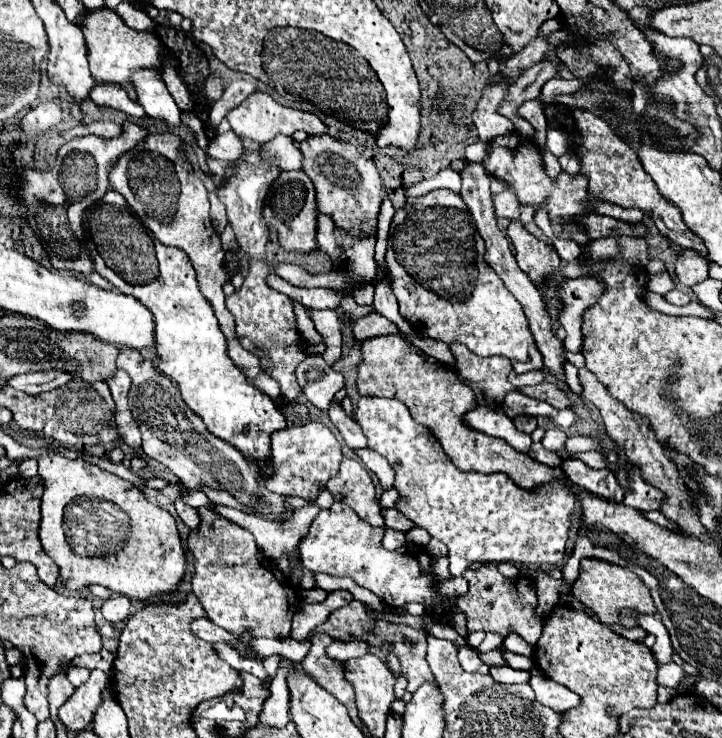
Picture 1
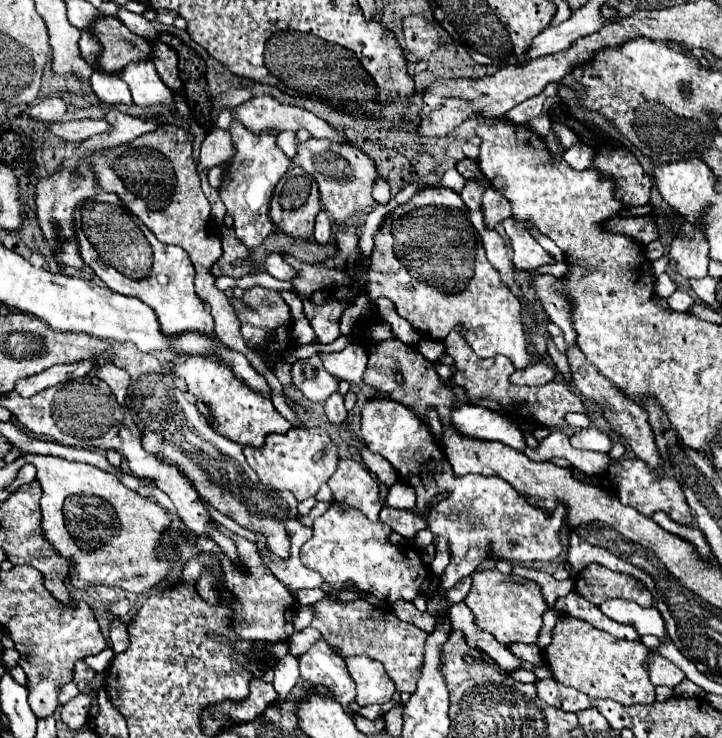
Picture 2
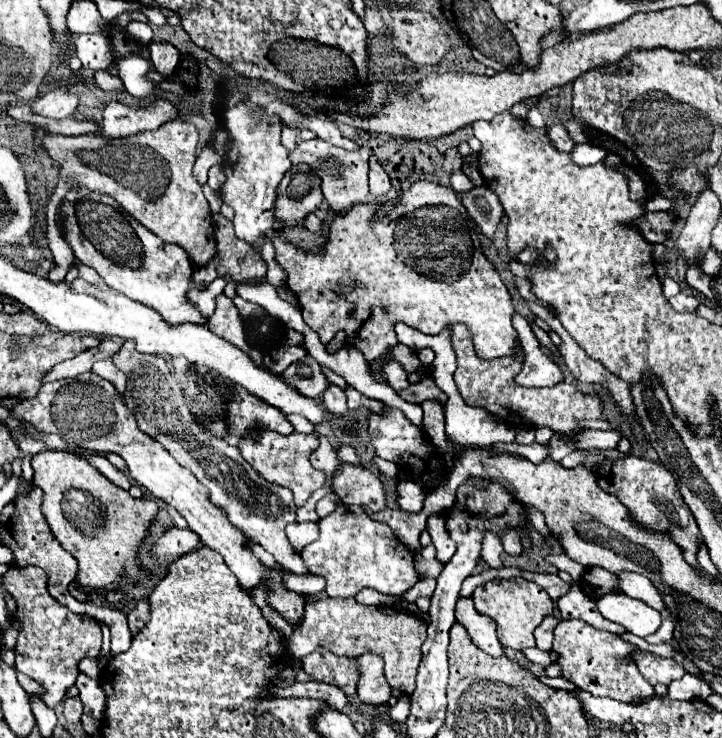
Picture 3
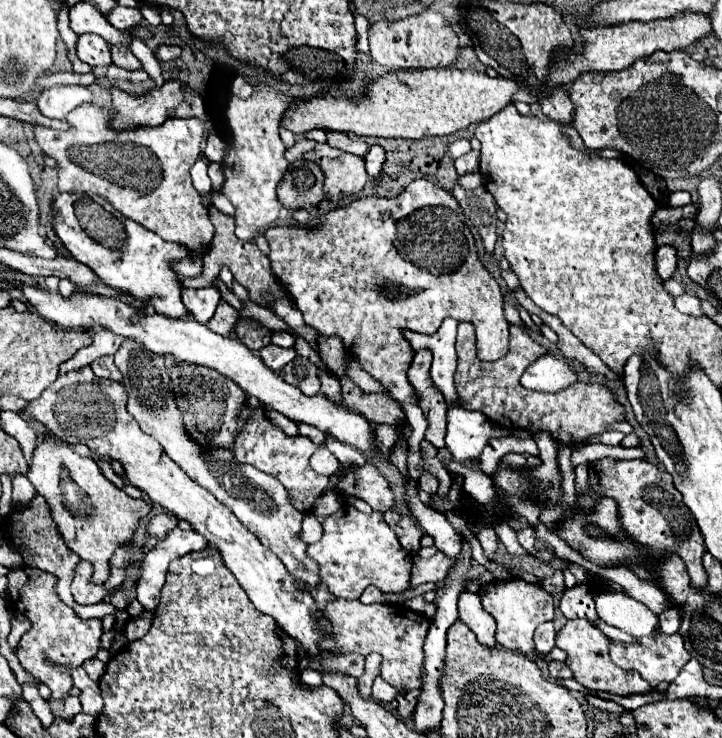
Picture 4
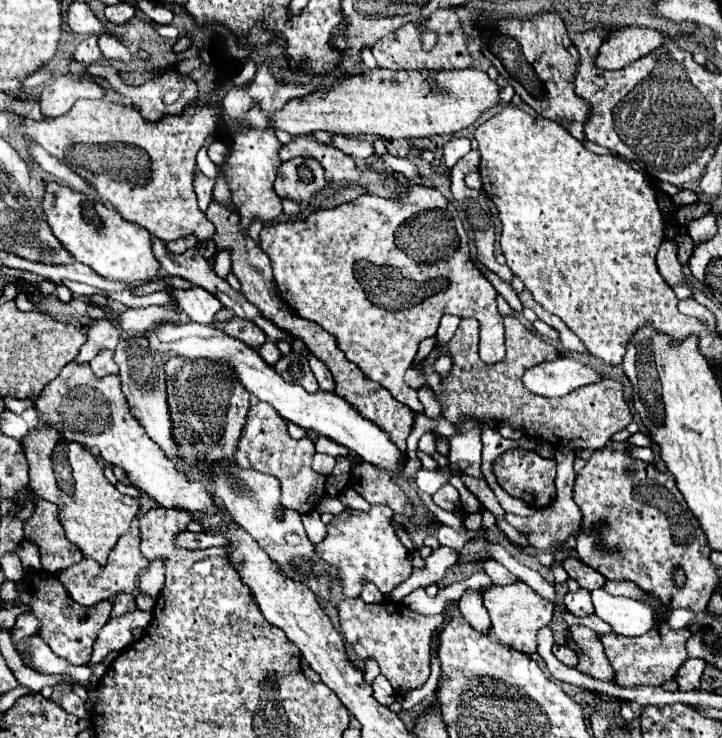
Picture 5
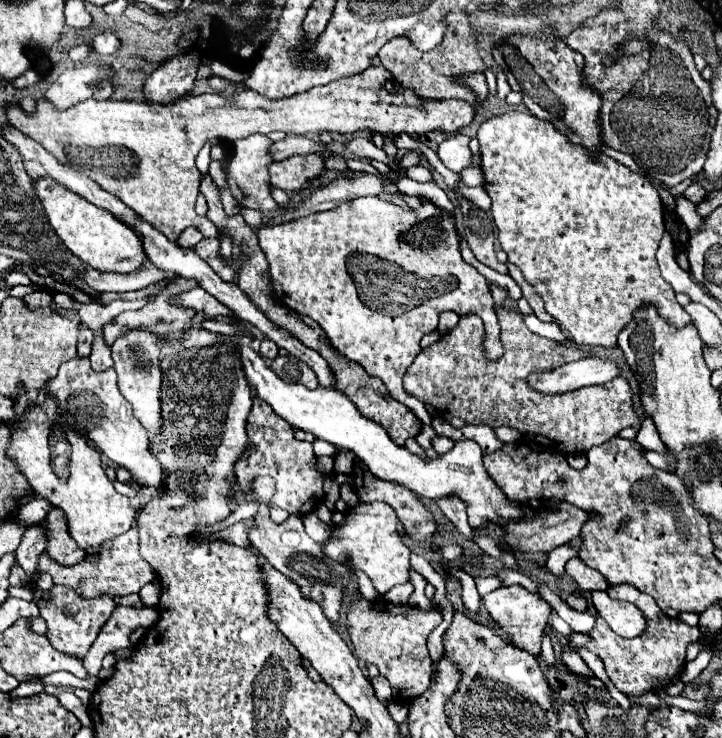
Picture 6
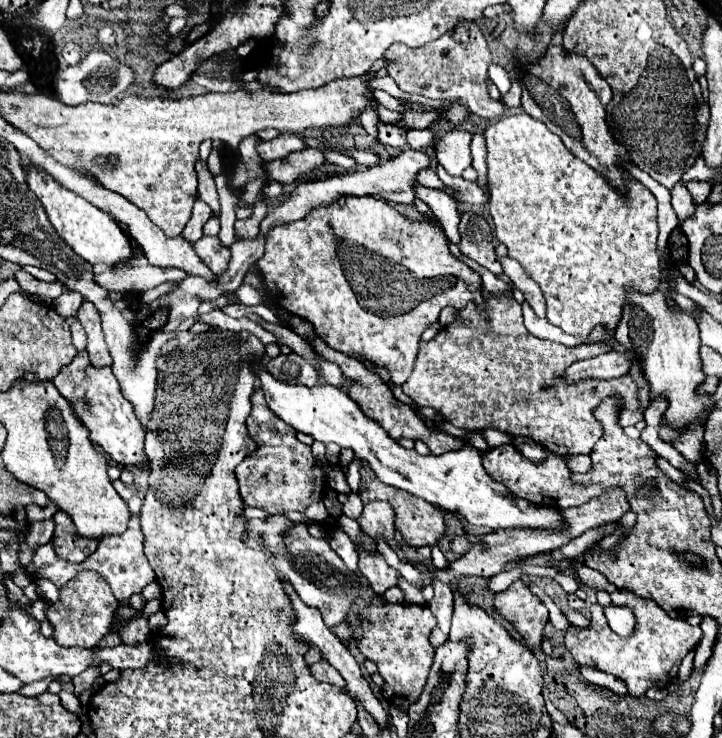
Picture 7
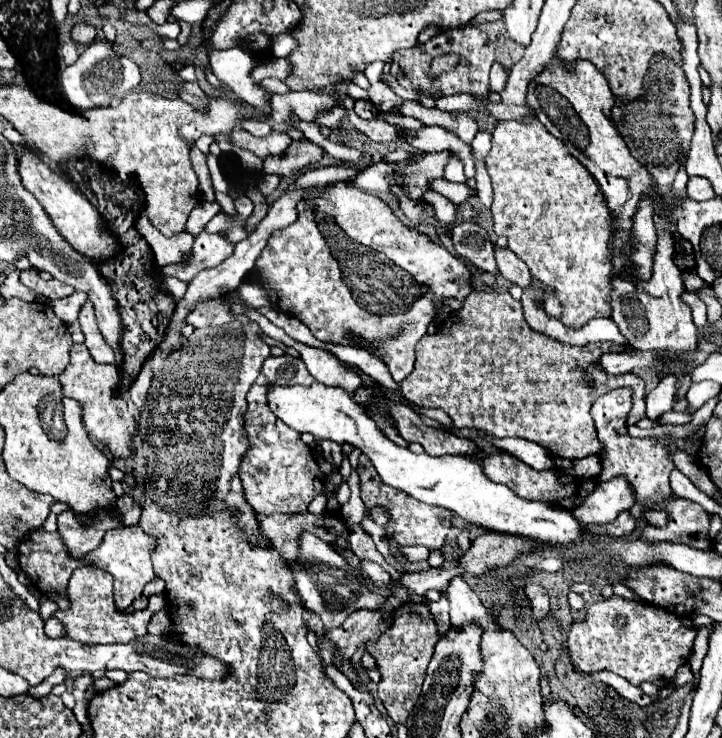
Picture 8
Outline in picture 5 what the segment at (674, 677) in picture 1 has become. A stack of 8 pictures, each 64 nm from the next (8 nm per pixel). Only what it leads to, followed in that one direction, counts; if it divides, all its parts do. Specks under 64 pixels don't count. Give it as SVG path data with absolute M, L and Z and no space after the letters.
M654 610L654 626L640 638L622 638L618 634L598 634L604 654L614 668L614 682L618 686L662 686L672 680L678 668L688 660L686 640L690 638L688 628L670 628L662 612Z

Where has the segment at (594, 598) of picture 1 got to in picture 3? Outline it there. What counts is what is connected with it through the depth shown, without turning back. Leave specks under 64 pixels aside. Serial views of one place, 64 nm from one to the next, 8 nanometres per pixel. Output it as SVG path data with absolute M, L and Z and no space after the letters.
M598 566L586 570L580 586L594 600L604 596L604 594L608 594L608 592L620 592L618 578L612 572L604 570L604 568L598 568Z

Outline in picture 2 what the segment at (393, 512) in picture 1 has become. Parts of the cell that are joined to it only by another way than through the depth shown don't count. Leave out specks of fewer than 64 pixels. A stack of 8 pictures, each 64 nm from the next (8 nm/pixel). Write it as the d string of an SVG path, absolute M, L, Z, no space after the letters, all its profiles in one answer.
M384 506L380 510L380 520L386 522L392 532L400 534L406 542L414 542L418 530L424 530L426 524L424 520L420 520L420 516L412 516L412 512L408 510L398 510L398 508L390 508L390 506Z

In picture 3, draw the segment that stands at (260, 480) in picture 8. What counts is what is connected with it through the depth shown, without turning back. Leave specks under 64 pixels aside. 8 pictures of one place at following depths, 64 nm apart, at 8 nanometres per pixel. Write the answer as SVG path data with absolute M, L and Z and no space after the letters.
M262 430L260 436L254 440L250 436L242 436L238 442L240 454L242 458L254 468L258 470L266 480L270 482L278 482L286 488L292 490L294 494L294 504L300 508L306 504L306 500L326 484L326 476L320 470L314 470L310 464L310 454L318 448L318 436L316 434L300 434L294 432L290 436L282 436L274 430Z

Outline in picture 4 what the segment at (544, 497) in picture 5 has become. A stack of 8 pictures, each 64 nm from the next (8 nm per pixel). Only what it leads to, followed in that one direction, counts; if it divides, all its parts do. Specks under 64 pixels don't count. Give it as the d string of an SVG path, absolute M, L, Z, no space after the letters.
M506 454L502 460L500 460L500 466L502 468L524 468L524 466L536 466L540 464L540 458L538 456L530 456L530 454Z

